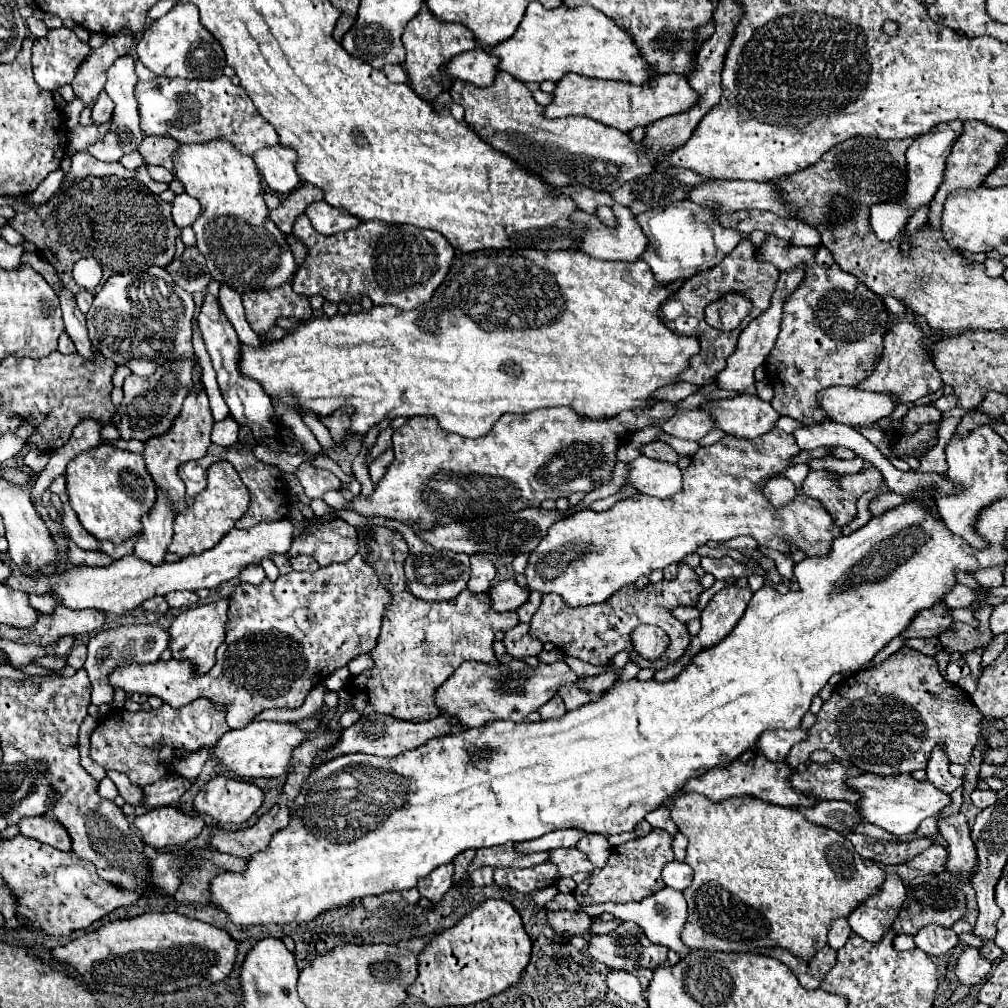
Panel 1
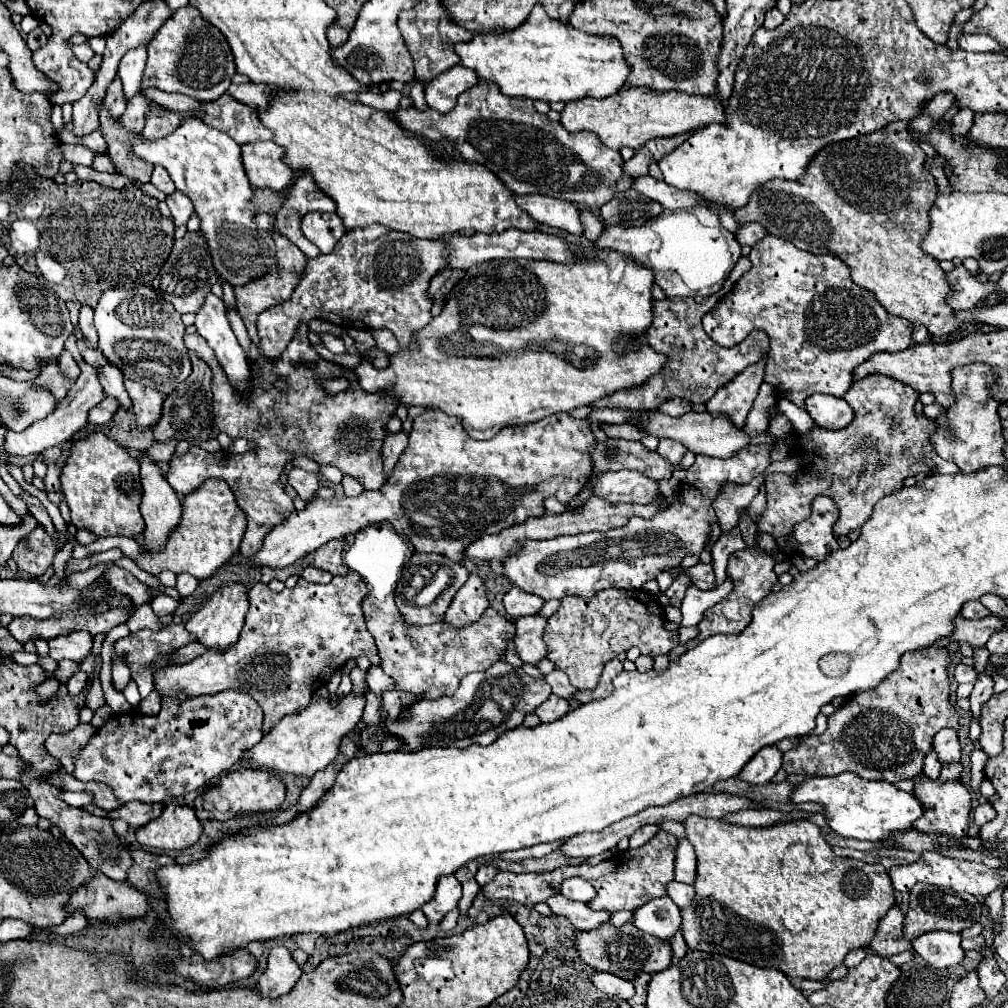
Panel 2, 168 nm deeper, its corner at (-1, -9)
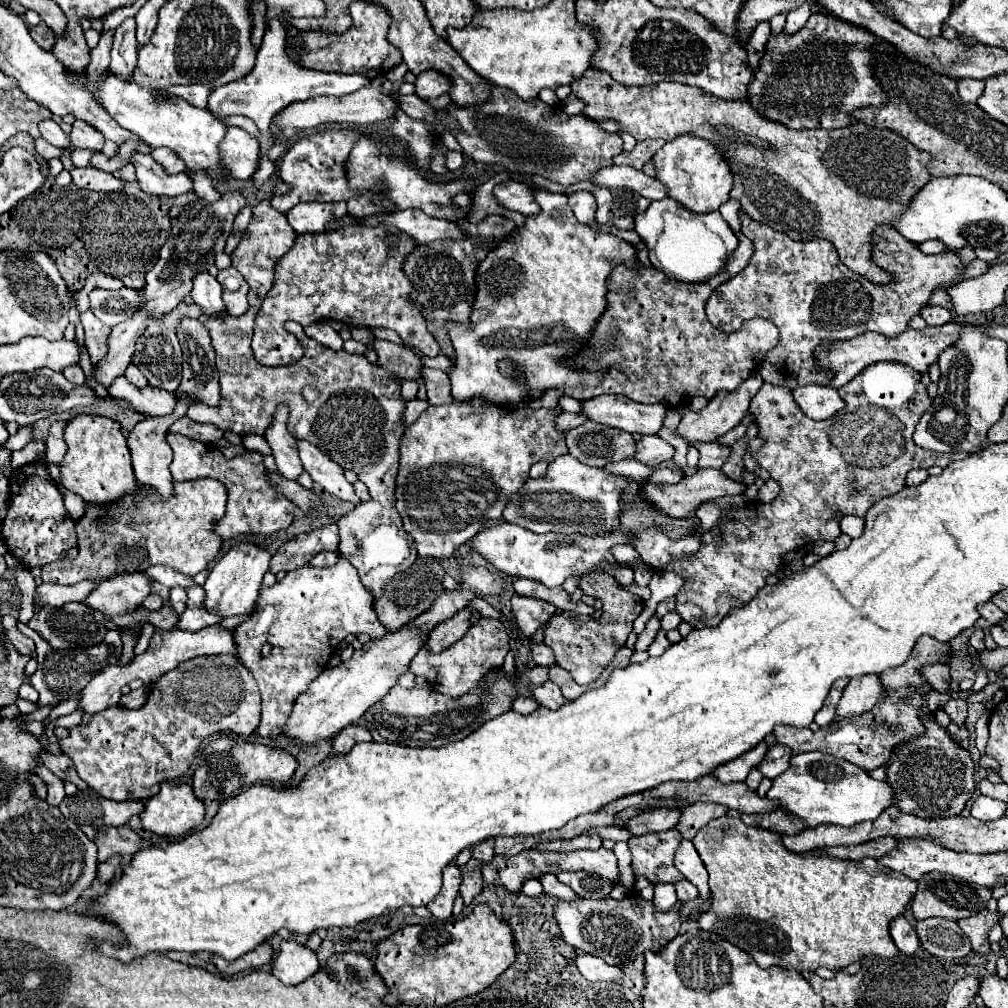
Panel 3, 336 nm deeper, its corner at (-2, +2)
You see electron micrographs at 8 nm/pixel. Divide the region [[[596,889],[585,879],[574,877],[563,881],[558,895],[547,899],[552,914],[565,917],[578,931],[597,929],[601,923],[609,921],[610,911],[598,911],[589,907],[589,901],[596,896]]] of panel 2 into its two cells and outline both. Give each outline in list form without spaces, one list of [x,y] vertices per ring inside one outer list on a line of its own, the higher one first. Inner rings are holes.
[[[574,877],[563,881],[560,887],[560,893],[566,899],[589,903],[596,896],[596,889],[591,886],[585,879]]]
[[[560,892],[547,899],[547,906],[552,914],[567,918],[578,931],[597,929],[612,916],[610,911],[594,911],[587,903],[566,899]]]

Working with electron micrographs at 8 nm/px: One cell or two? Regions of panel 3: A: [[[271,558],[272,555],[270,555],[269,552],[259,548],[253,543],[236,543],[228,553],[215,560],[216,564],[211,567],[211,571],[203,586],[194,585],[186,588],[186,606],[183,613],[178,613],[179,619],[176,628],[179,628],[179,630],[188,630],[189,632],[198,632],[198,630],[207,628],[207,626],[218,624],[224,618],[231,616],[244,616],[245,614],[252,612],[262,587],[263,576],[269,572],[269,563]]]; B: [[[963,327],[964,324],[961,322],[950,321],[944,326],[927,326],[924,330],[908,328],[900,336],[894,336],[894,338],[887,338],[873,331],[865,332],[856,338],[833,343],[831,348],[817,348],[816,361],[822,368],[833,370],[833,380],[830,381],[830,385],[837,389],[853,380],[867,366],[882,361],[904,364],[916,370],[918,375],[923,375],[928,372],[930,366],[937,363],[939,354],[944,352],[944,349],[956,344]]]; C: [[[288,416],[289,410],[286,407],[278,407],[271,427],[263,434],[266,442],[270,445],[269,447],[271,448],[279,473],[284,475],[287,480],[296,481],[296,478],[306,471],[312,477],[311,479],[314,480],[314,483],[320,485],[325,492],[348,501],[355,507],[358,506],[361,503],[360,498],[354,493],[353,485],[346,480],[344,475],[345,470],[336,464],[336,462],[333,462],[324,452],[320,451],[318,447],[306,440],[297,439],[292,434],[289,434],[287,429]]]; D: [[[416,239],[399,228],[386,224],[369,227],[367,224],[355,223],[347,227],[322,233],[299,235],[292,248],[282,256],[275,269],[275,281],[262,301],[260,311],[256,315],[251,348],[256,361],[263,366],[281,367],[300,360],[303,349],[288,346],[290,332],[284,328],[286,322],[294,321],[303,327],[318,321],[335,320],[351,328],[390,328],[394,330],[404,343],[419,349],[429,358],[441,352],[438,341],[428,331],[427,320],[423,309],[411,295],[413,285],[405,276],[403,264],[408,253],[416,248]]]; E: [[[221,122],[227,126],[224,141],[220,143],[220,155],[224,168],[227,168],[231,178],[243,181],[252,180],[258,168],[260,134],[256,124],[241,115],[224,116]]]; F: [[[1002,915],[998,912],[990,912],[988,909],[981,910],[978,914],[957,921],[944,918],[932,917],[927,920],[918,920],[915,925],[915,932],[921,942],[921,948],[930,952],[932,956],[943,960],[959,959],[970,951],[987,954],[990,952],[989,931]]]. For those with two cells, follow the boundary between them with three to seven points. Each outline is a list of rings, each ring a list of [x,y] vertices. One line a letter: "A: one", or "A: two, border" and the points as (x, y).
A: two, border (203, 586), (204, 596), (202, 604), (211, 613), (223, 618)
B: one
C: two, border (296, 438), (296, 451), (304, 470)
D: one
E: two, border (227, 127), (242, 127), (258, 139)
F: two, border (957, 921), (957, 925), (969, 940), (972, 950)

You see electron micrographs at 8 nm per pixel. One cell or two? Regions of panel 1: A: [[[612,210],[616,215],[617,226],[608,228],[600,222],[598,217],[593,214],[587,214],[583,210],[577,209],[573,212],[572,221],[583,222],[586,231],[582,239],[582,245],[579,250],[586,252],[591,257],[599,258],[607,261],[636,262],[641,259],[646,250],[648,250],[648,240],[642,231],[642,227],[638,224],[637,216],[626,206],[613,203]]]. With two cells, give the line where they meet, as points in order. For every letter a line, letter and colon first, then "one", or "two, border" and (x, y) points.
A: one

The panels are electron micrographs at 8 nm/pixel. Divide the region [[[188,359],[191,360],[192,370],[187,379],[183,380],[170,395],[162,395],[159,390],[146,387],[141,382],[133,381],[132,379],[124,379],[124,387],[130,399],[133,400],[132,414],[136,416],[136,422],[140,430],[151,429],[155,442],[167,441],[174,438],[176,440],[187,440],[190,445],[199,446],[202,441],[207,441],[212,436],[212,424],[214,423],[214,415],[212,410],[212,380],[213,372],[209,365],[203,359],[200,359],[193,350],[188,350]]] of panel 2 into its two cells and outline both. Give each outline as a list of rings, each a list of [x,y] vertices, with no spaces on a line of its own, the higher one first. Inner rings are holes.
[[[188,350],[188,359],[191,360],[192,364],[190,375],[170,395],[164,396],[163,410],[160,412],[159,420],[155,422],[155,426],[151,429],[155,442],[174,438],[176,440],[187,440],[191,446],[199,446],[202,441],[207,441],[212,436],[212,424],[214,423],[212,410],[213,372],[195,351]]]
[[[124,379],[124,387],[133,400],[132,414],[136,416],[138,428],[152,429],[163,410],[164,395],[132,379]]]

